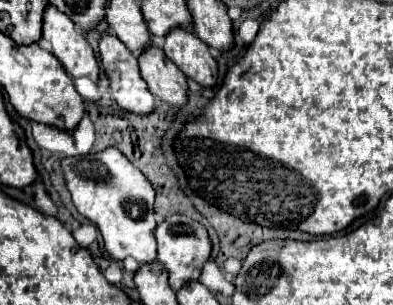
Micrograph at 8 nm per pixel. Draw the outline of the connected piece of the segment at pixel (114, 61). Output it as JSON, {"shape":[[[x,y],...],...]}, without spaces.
{"shape":[[[114,34],[102,36],[100,60],[118,106],[136,116],[152,114],[156,108],[156,98],[150,94],[140,76],[138,58],[134,58],[134,54]]]}

